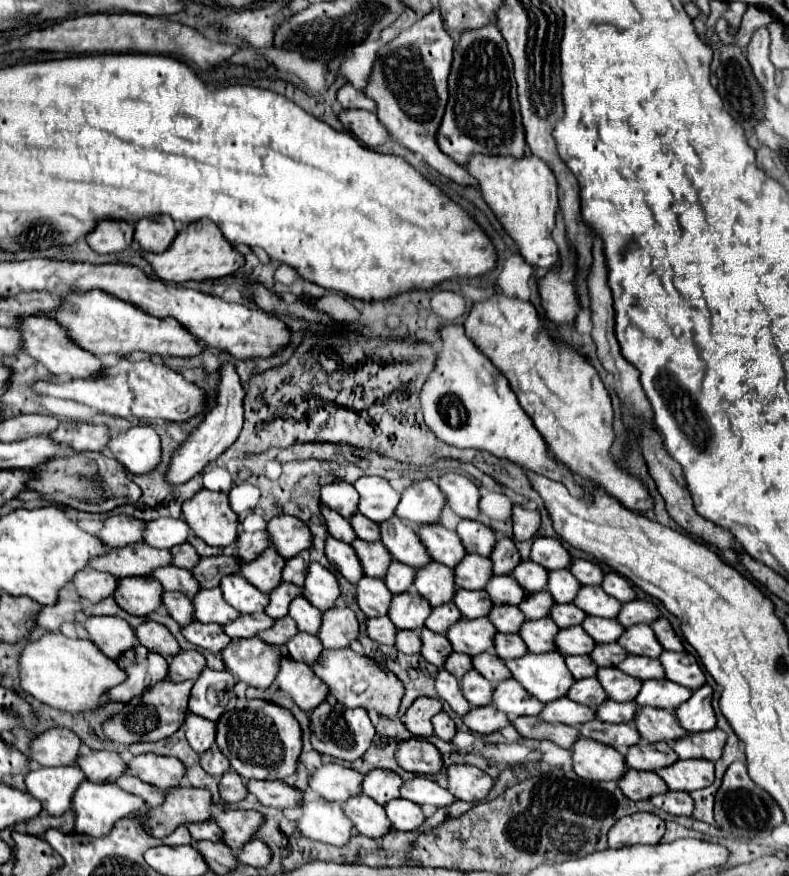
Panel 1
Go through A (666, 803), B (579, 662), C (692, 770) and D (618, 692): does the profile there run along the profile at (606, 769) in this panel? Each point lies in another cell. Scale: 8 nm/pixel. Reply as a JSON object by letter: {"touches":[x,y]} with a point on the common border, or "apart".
{"A":"apart","B":"apart","C":"apart","D":"apart"}

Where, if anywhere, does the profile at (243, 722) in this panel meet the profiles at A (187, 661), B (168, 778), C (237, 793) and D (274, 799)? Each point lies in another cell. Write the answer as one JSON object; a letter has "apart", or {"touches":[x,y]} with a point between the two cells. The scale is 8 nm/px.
{"A":"apart","B":"apart","C":{"touches":[239,774]},"D":{"touches":[264,780]}}

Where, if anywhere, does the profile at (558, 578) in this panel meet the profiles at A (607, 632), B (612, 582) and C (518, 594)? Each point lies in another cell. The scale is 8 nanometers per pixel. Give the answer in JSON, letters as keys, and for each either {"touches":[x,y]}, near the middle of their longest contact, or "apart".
{"A":"apart","B":"apart","C":"apart"}

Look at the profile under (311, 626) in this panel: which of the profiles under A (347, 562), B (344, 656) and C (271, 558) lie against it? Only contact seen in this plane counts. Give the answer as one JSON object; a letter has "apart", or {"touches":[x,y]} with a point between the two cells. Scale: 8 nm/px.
{"A":"apart","B":"apart","C":"apart"}

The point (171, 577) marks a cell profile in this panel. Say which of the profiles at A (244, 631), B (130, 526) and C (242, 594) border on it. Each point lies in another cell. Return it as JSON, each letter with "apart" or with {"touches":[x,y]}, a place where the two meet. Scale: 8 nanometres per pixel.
{"A":"apart","B":"apart","C":"apart"}

